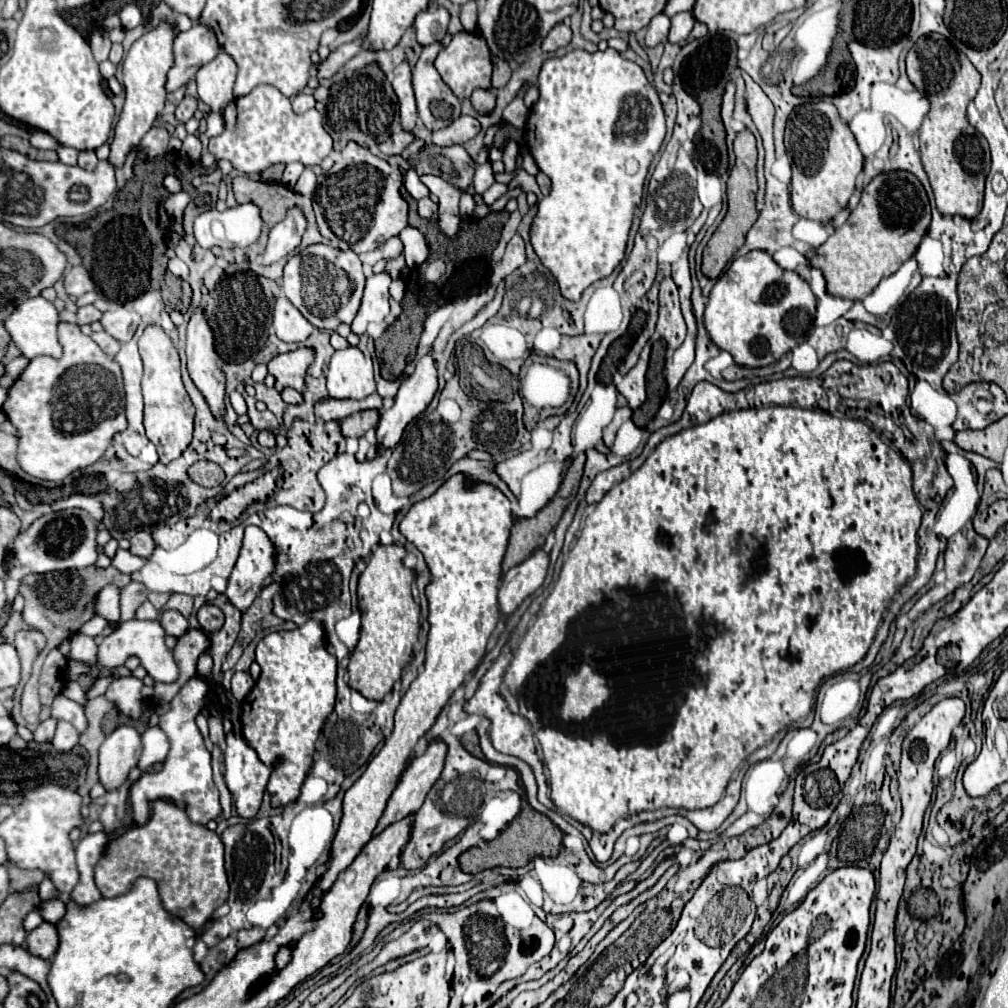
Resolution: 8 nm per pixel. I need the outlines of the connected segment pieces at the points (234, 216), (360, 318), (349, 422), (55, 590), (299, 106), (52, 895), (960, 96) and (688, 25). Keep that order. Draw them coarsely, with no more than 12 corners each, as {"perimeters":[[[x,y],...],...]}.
{"perimeters":[[[252,203],[204,211],[194,221],[200,247],[248,247],[260,237]],[[376,273],[366,279],[360,311],[352,323],[364,335],[370,323],[388,313],[392,277]],[[376,409],[352,413],[340,421],[344,437],[362,437],[378,425]],[[114,567],[26,575],[22,619],[46,635],[22,709],[38,723],[44,655],[94,617],[104,585],[124,587]],[[298,93],[292,99],[296,113],[306,113],[314,107],[314,97]],[[44,877],[40,883],[42,899],[56,899],[60,893],[54,883]],[[942,35],[906,75],[930,101],[920,155],[942,215],[974,219],[988,143],[966,119],[980,73]],[[692,13],[672,17],[672,43],[686,41],[696,19]]]}

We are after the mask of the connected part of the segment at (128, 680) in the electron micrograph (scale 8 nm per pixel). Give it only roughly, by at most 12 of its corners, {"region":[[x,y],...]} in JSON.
{"region":[[114,677],[106,697],[124,715],[138,717],[142,681]]}

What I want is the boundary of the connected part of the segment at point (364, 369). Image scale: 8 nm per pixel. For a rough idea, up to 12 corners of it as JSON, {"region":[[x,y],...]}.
{"region":[[358,347],[336,351],[326,387],[332,399],[376,391],[372,359]]}

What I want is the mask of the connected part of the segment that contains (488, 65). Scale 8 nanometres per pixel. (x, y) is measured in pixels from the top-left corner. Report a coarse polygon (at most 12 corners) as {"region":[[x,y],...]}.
{"region":[[458,33],[434,67],[462,101],[490,89],[484,37]]}

